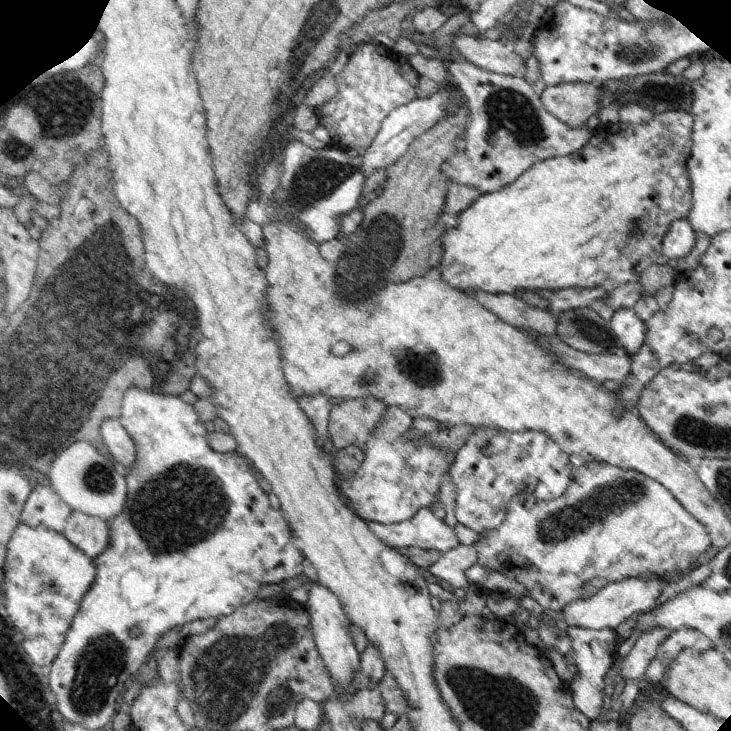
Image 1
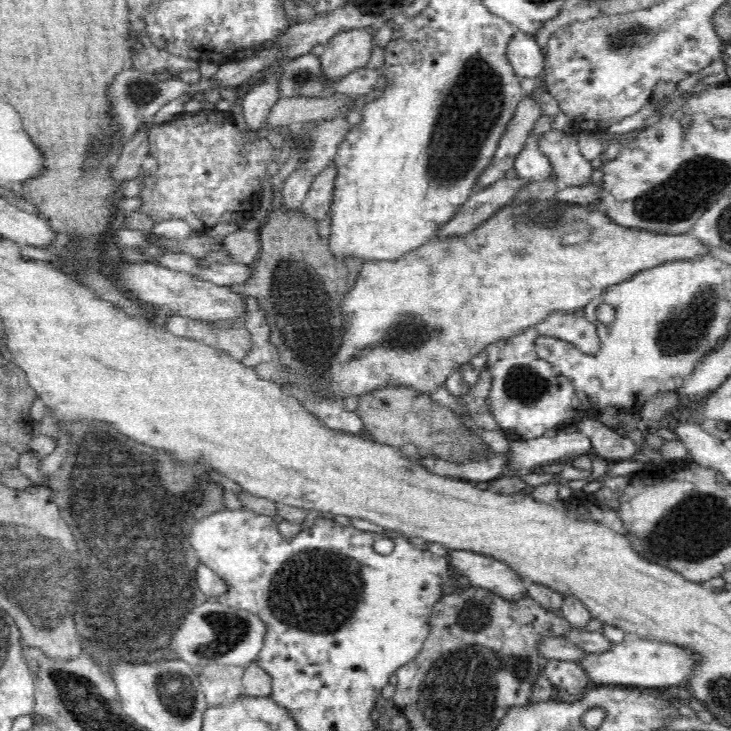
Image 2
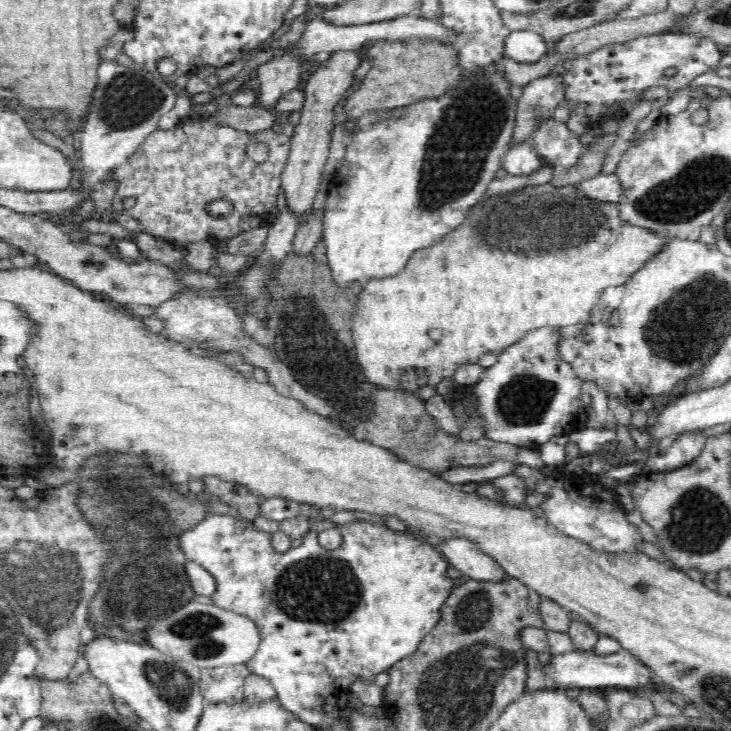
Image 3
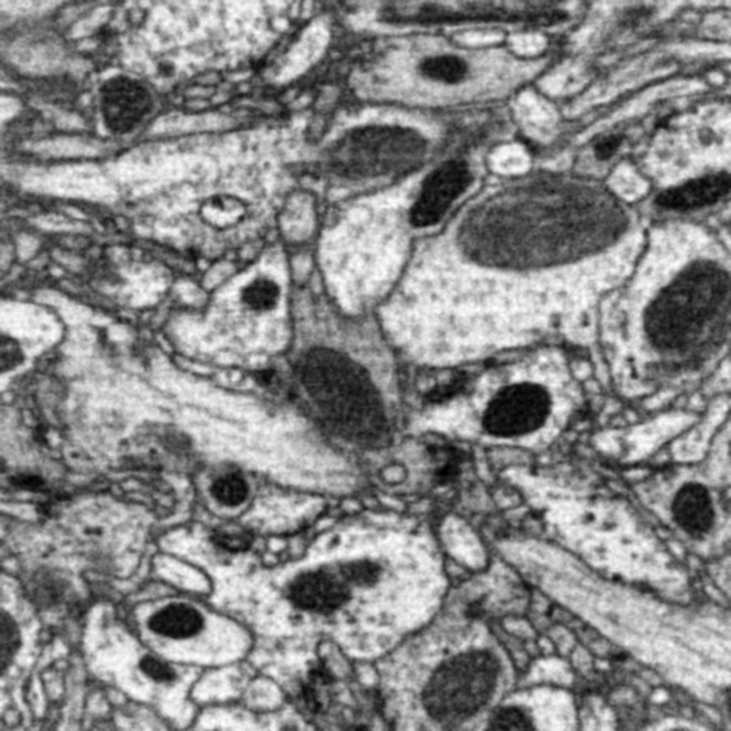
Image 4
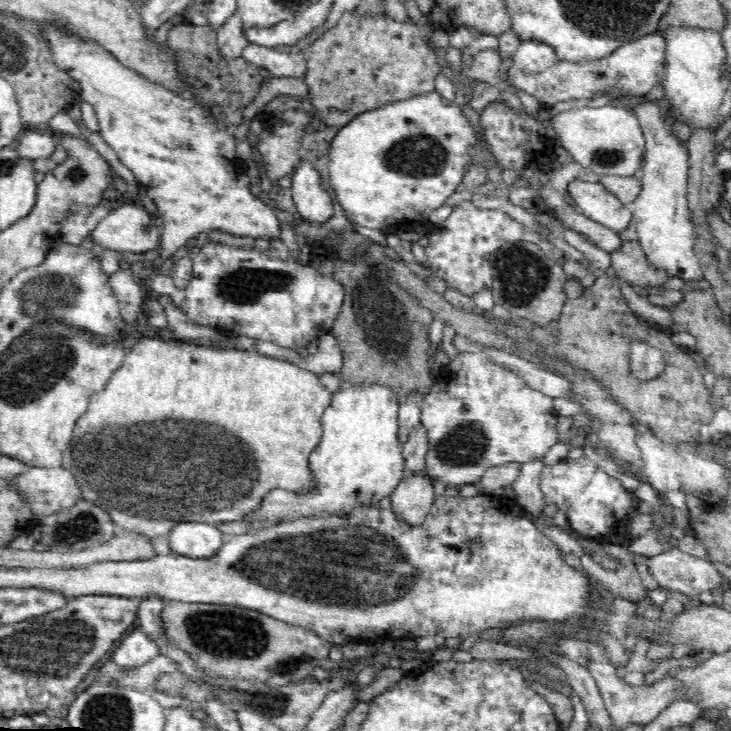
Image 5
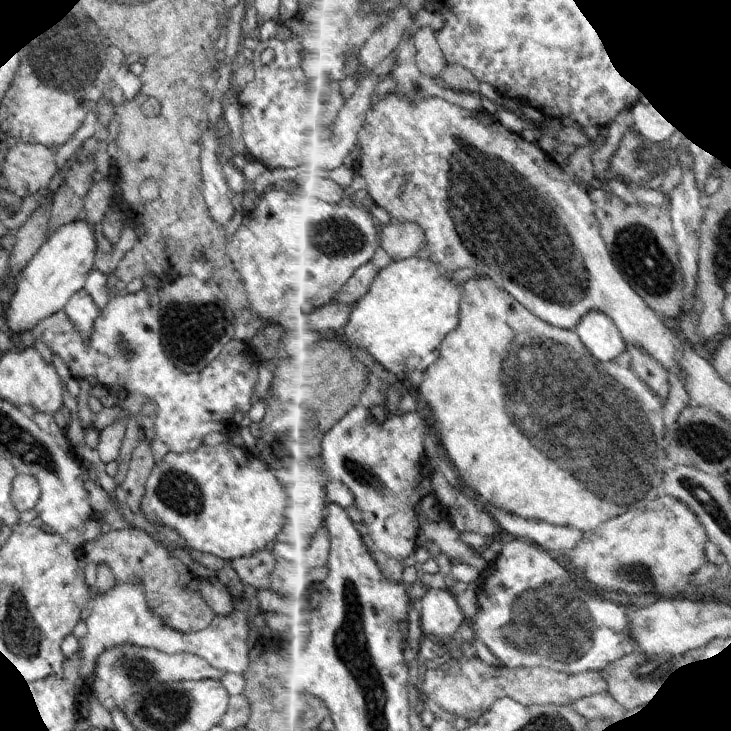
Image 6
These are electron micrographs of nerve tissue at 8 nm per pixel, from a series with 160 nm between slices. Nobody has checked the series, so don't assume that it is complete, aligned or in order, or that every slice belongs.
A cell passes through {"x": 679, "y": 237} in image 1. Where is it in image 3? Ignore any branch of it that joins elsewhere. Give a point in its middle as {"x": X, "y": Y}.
{"x": 527, "y": 47}

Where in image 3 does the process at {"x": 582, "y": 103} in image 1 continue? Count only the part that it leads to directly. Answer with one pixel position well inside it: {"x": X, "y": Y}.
{"x": 310, "y": 145}

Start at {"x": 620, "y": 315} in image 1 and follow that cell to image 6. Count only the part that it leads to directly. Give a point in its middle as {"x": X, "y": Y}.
{"x": 599, "y": 334}

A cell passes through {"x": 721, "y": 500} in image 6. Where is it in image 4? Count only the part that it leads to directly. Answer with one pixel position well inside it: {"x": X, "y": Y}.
{"x": 624, "y": 183}

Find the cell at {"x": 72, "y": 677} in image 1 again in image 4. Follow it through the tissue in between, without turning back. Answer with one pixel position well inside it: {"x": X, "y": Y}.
{"x": 378, "y": 576}

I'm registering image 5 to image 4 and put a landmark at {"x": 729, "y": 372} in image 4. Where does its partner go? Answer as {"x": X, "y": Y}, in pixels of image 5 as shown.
{"x": 11, "y": 285}

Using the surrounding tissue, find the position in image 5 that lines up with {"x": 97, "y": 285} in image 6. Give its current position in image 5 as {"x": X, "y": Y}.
{"x": 621, "y": 248}

